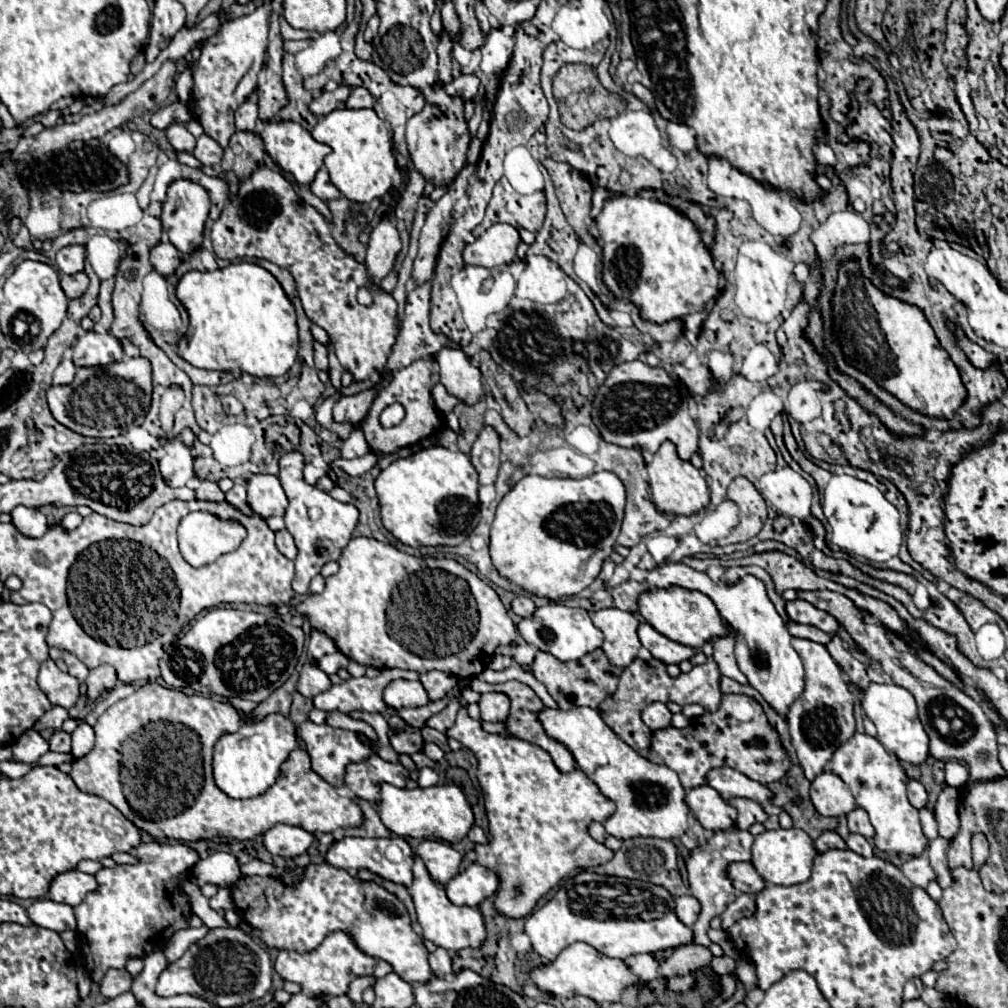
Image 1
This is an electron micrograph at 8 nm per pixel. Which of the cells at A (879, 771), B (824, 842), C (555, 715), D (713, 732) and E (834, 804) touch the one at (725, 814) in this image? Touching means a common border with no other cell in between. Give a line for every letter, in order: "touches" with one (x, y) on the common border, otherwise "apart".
A: apart
B: apart
C: touches (686, 802)
D: touches (695, 787)
E: apart

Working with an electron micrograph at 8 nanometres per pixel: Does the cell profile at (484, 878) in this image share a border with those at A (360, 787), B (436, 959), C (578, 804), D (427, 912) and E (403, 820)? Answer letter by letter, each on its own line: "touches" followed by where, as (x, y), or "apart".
A: apart
B: apart
C: touches (493, 871)
D: touches (456, 904)
E: apart

